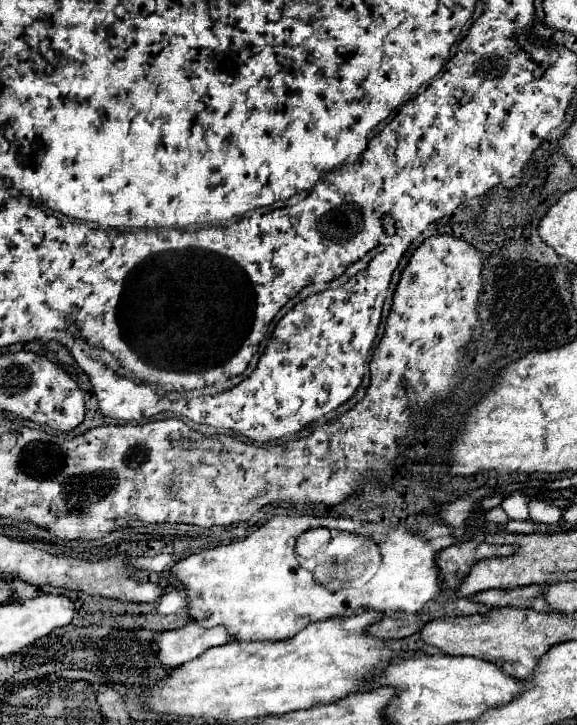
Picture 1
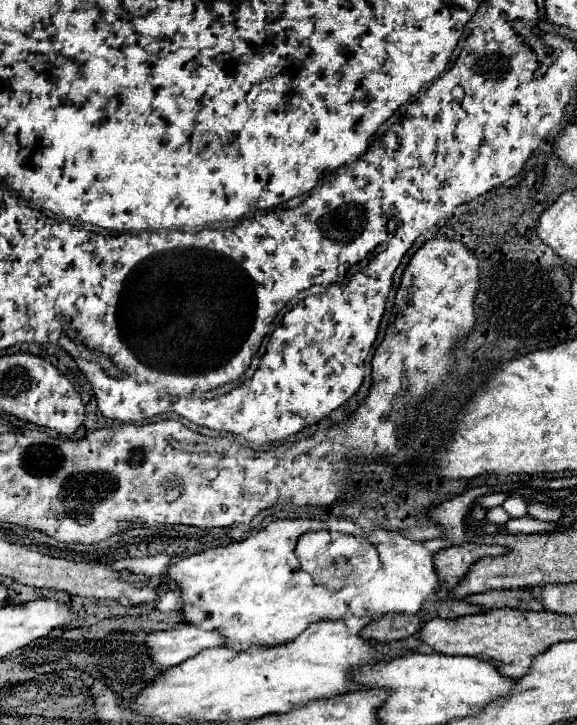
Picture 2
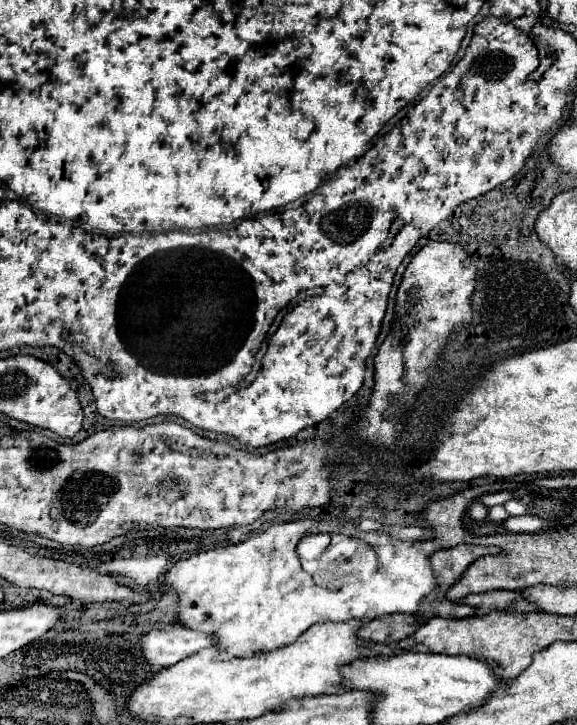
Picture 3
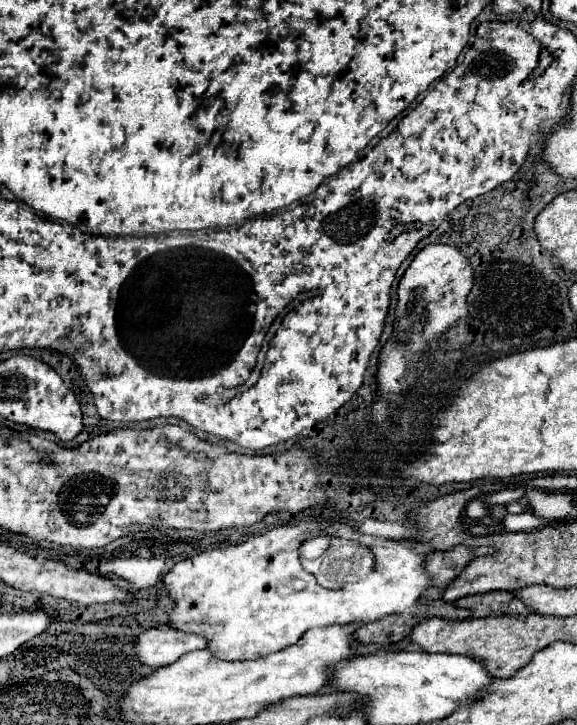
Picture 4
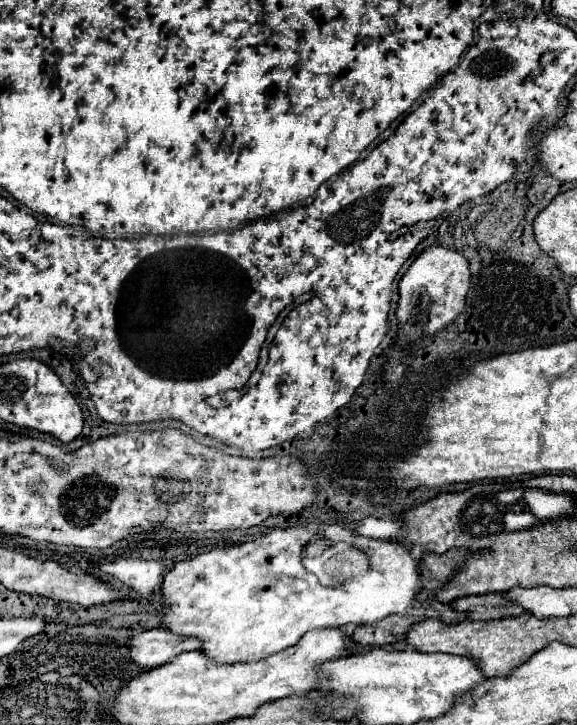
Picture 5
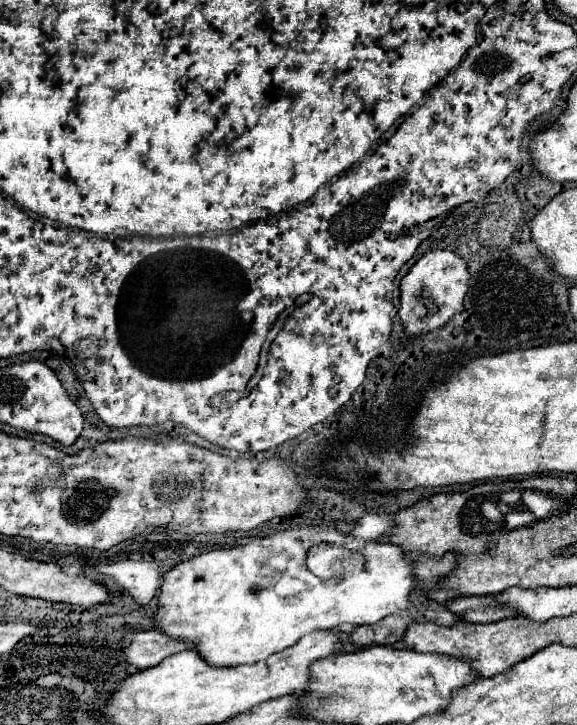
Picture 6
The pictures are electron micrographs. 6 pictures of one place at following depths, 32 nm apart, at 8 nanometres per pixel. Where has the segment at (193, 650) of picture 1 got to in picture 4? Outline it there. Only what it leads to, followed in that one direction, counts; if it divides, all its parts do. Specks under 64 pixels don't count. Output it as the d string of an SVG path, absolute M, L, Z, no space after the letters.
M170 626L146 630L134 640L134 644L136 644L134 652L138 660L150 668L166 666L178 660L186 652L206 648L206 640L202 636L178 632Z

